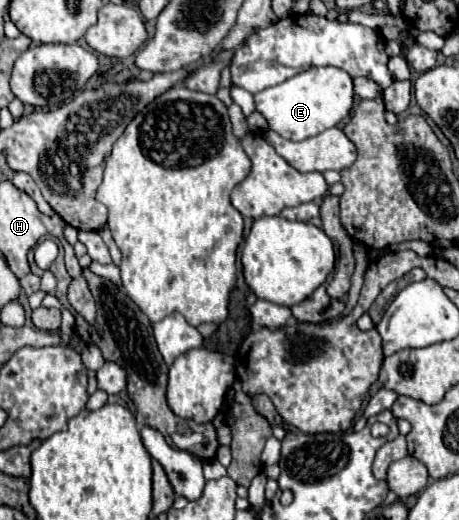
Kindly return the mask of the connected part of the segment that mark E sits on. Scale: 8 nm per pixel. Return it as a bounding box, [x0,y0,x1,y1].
[255,66,353,142]

